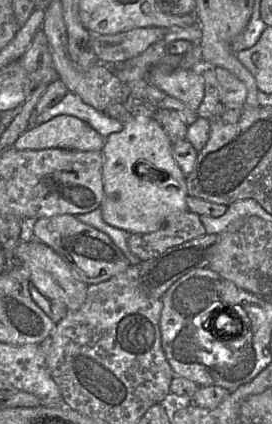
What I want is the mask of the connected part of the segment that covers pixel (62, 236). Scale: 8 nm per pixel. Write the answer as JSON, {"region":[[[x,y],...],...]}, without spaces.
{"region":[[[63,214],[40,218],[32,221],[31,229],[34,239],[57,253],[70,266],[74,274],[87,285],[104,282],[131,266],[109,236],[81,222],[75,215]]]}

